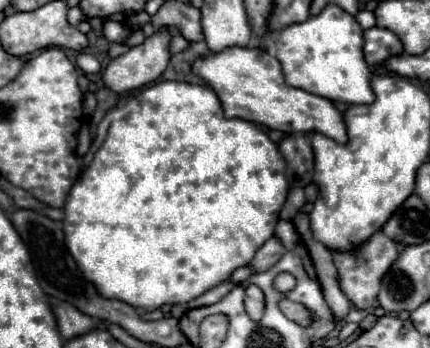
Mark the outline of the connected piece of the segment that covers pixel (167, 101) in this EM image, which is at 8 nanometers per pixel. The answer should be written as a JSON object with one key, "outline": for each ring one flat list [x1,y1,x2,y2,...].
{"outline":[[161,81,149,87,143,87,137,95,129,97,121,105,113,107,107,115,110,119,105,143,95,153,91,165,80,174,75,185,71,187,63,207,63,233,65,245,73,255,83,277,91,281,97,291,107,299,125,301,133,307,153,311,161,305,189,303,211,287,227,281,237,267,247,265,257,249,275,233,279,221,279,211,287,199,287,179,285,179,285,159,279,153,279,147,267,137,267,133,245,119,227,119,223,115,221,103,213,89,205,85,191,85,179,81]]}

